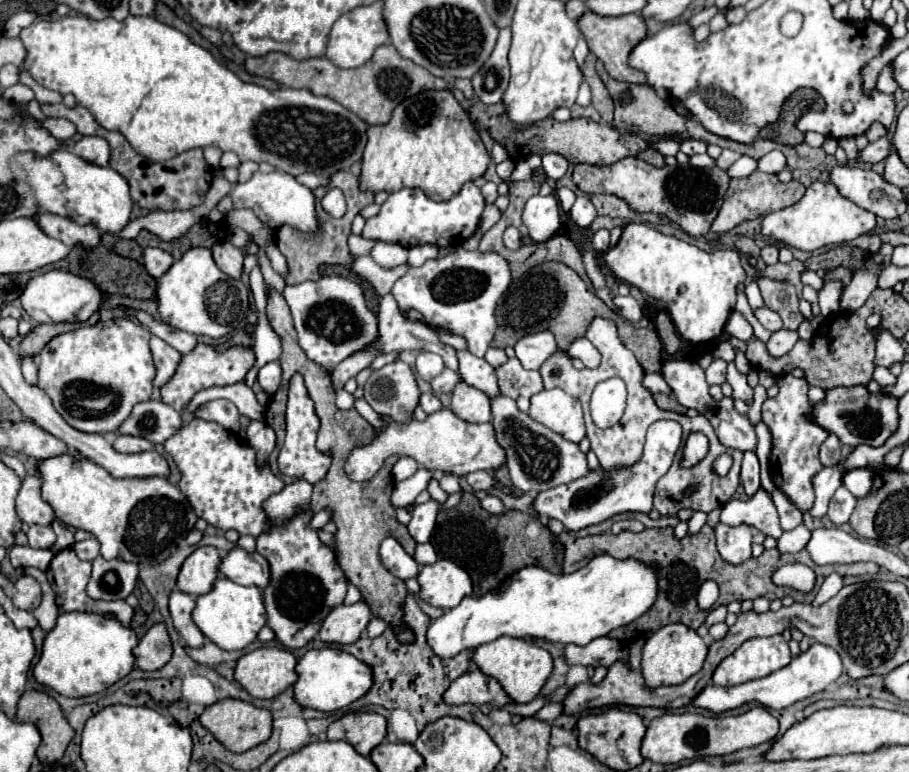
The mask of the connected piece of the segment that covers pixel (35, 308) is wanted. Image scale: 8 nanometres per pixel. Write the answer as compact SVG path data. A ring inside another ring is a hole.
M52 269L32 277L26 283L20 295L20 303L24 311L30 315L30 319L38 323L58 323L58 321L74 321L74 319L86 321L94 311L102 307L102 291L86 277Z

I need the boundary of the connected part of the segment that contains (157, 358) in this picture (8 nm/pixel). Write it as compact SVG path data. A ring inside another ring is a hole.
M152 337L150 339L150 351L154 355L154 363L156 363L156 379L154 379L154 387L162 387L164 383L168 383L172 379L172 375L176 373L176 367L182 359L182 355L172 349L166 341L162 341L160 337Z

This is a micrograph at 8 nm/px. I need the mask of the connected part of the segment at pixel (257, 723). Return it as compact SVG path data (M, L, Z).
M224 699L204 709L200 715L200 723L232 753L244 753L264 741L268 741L272 733L272 715L266 709L258 709L252 703L240 699Z

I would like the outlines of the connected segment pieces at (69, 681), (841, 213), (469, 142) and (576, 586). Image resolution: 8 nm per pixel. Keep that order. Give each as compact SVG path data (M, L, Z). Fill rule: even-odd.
M62 613L56 627L46 635L42 655L34 667L34 679L64 697L86 697L100 693L134 669L132 649L138 637L116 619L94 613Z
M812 183L806 189L802 201L792 207L768 213L762 217L760 233L764 237L776 239L788 247L796 247L800 251L816 251L824 245L836 245L840 241L852 241L864 233L870 233L876 227L876 215L860 209L850 199L842 197L832 183Z
M422 91L402 101L386 125L372 125L368 129L360 189L392 193L404 187L418 187L432 201L448 201L466 181L482 177L488 163L490 155L452 91Z
M610 555L594 557L584 569L578 569L570 575L554 575L542 567L528 565L516 573L508 581L502 583L500 589L492 589L482 597L468 595L460 601L458 607L444 611L442 617L434 619L428 627L426 641L440 659L456 657L460 651L476 649L484 643L490 643L502 635L518 637L518 639L544 639L550 643L574 643L574 645L588 645L596 637L604 637L610 631L632 623L642 613L646 613L652 603L656 601L656 575L650 567L636 559L614 559Z

